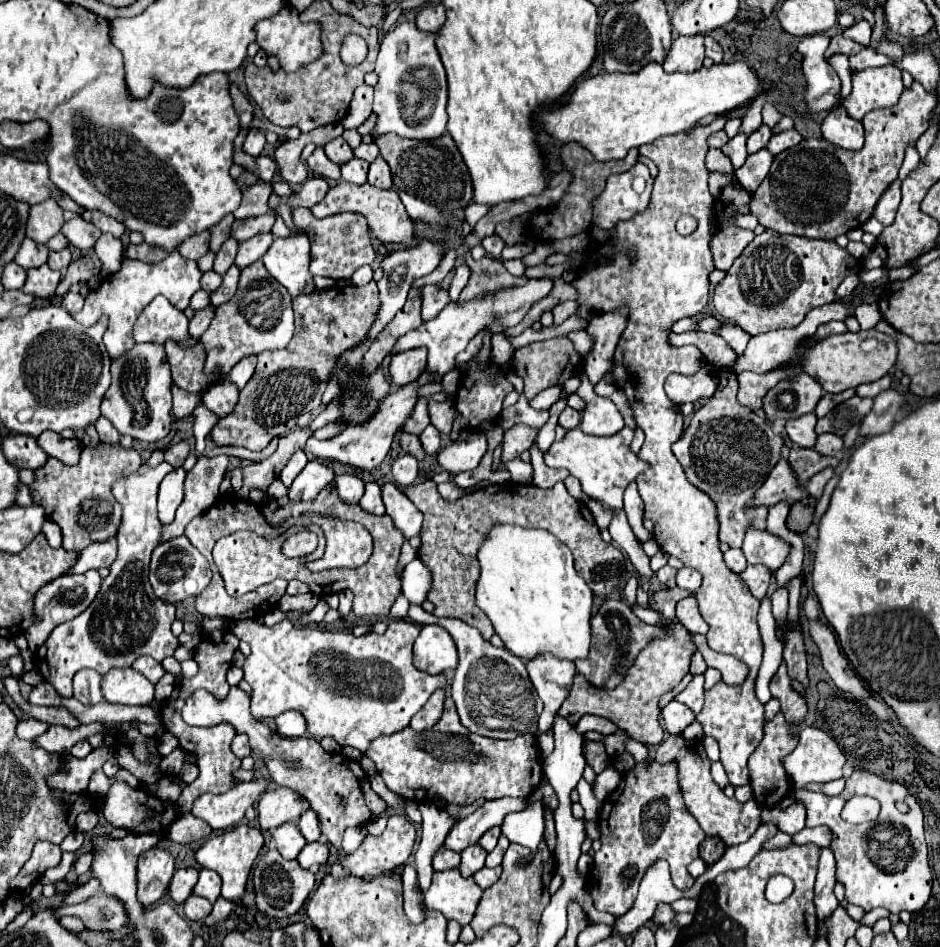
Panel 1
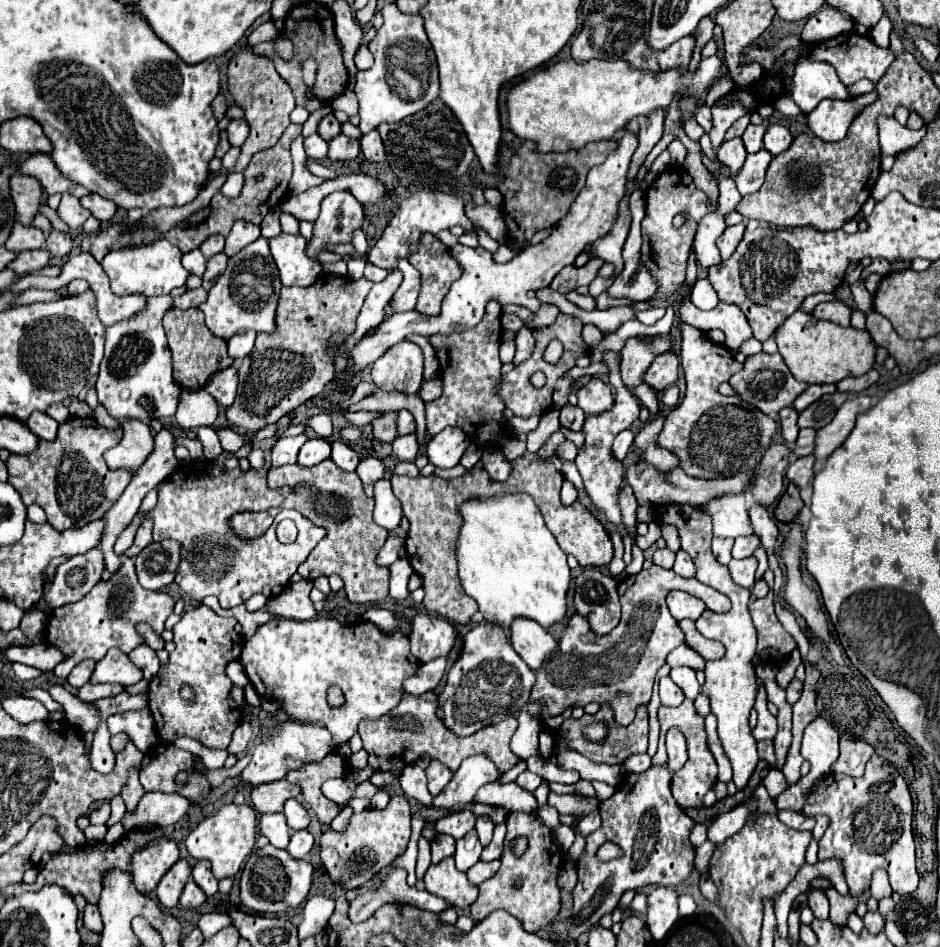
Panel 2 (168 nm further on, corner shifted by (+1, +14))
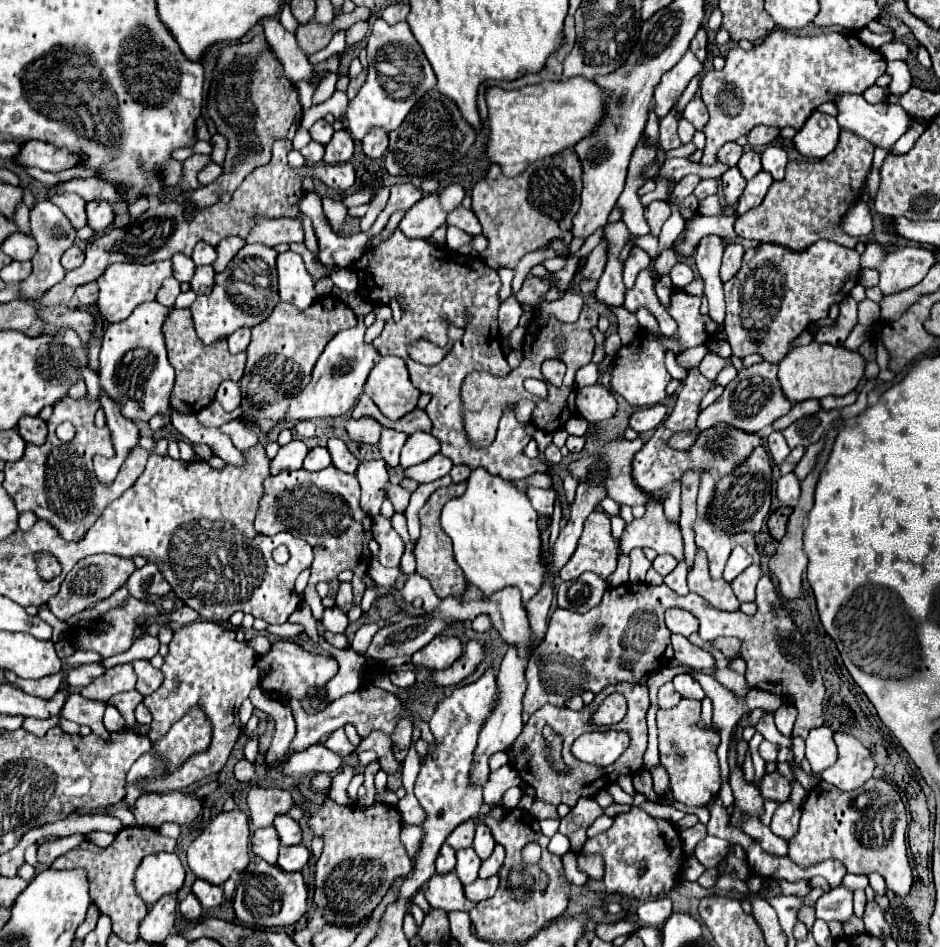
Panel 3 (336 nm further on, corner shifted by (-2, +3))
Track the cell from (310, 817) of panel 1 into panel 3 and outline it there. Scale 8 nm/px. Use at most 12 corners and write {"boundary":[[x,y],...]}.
{"boundary":[[277,815],[275,829],[285,845],[299,845],[303,831],[289,815]]}

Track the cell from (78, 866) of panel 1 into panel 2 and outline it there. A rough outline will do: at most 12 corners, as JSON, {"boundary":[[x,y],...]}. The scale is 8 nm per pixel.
{"boundary":[[122,822],[111,826],[104,838],[115,844],[125,834]]}

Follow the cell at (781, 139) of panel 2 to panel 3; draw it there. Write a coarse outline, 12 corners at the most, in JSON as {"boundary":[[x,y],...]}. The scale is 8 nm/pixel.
{"boundary":[[769,145],[761,153],[763,169],[781,179],[789,163],[787,151]]}

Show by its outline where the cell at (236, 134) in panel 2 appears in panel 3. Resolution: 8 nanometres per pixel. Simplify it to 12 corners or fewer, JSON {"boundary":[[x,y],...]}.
{"boundary":[[213,135],[213,163],[223,163],[227,139]]}

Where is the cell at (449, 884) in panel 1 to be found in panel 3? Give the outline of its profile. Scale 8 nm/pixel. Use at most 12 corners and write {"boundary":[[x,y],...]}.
{"boundary":[[455,871],[435,873],[425,897],[443,911],[471,911]]}

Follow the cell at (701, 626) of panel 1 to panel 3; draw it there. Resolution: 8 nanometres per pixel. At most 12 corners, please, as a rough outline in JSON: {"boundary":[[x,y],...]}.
{"boundary":[[677,607],[665,611],[671,633],[699,631],[699,619]]}

